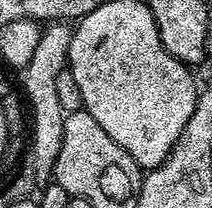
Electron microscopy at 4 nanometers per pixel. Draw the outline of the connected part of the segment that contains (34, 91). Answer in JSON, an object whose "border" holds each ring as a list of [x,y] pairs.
{"border":[[[48,22],[43,25],[38,47],[34,50],[34,55],[30,57],[30,62],[22,70],[24,76],[24,92],[26,104],[32,107],[30,112],[30,156],[32,161],[30,167],[36,174],[37,185],[43,186],[49,183],[54,172],[54,161],[58,150],[62,146],[62,130],[64,129],[65,113],[62,105],[58,103],[57,79],[58,74],[68,63],[68,51],[72,41],[72,28],[64,22]]]}

